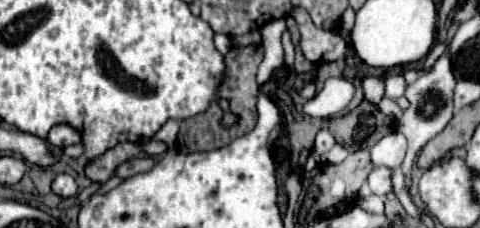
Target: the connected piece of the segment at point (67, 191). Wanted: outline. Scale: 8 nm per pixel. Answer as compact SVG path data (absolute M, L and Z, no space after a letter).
M59 173L57 177L55 177L55 181L53 181L53 193L57 193L59 197L63 197L63 199L67 199L67 197L73 197L75 193L77 193L77 183L75 183L75 179L71 177L71 175L67 175L67 173Z

